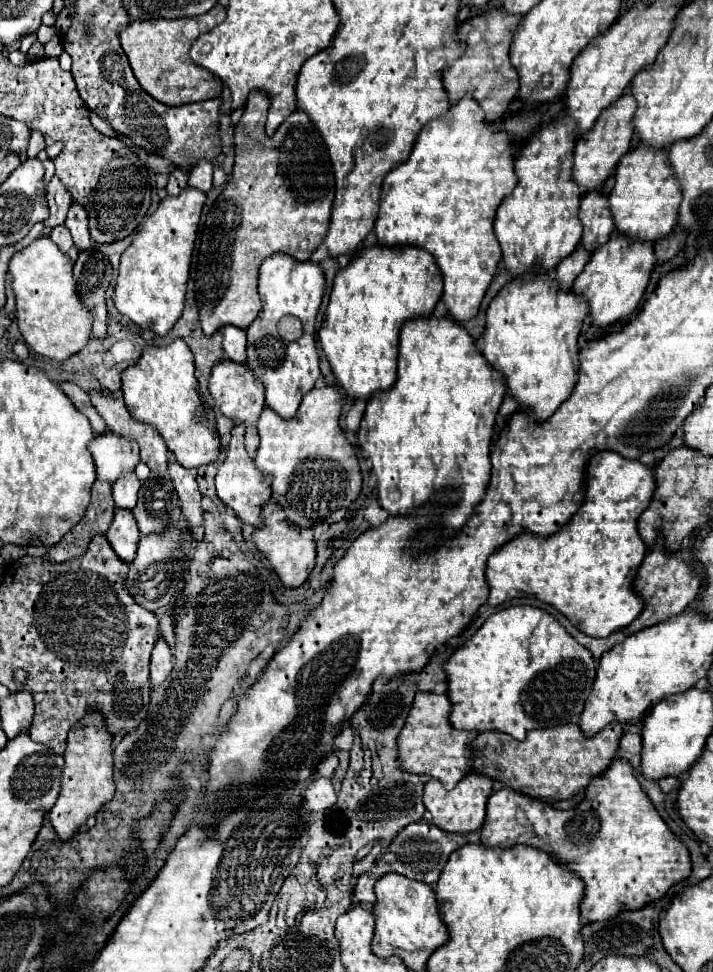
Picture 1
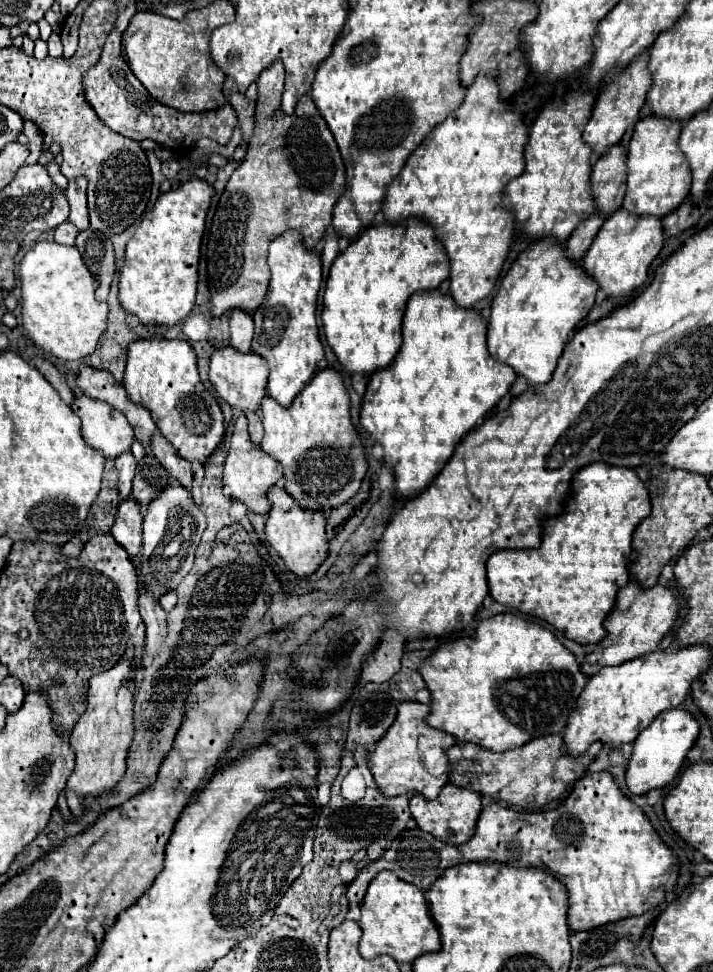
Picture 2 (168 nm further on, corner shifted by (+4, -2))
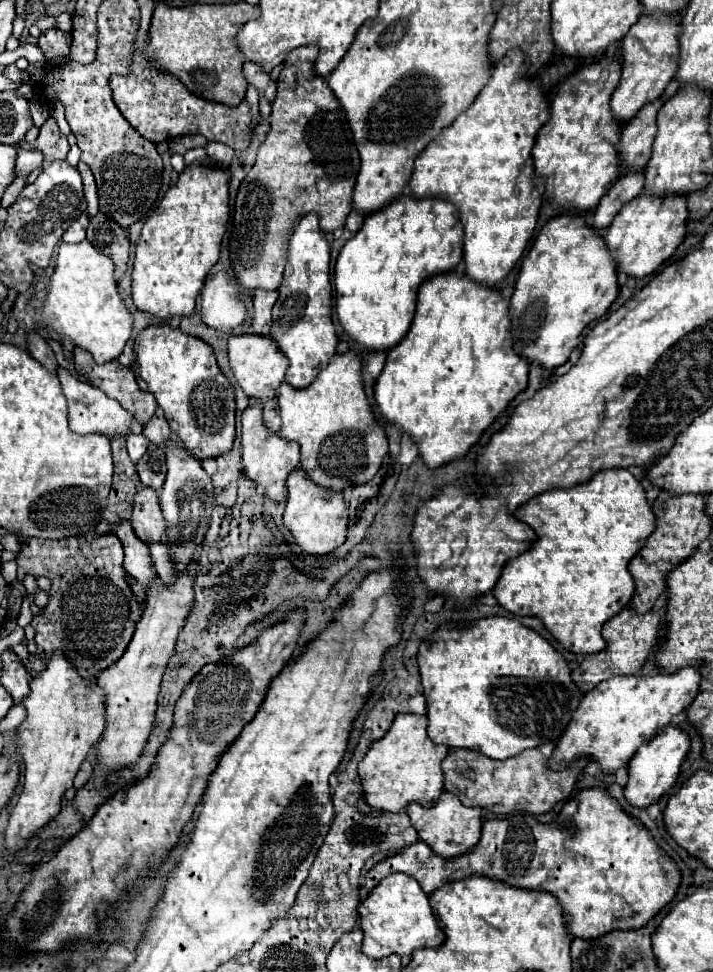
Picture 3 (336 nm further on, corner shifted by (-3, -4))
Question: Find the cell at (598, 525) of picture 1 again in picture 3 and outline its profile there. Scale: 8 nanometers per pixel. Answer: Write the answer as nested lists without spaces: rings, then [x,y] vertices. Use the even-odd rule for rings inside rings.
[[[627,469],[601,471],[579,487],[551,489],[537,495],[537,499],[531,499],[519,507],[517,515],[537,533],[537,541],[529,551],[505,563],[493,595],[511,613],[541,619],[547,631],[565,649],[573,653],[603,651],[605,639],[601,629],[605,621],[627,607],[635,591],[635,581],[627,565],[655,529],[655,515],[647,503],[645,489]]]

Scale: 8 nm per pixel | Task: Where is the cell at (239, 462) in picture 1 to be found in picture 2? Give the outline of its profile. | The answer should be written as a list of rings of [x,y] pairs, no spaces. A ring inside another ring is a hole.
[[[240,415],[234,423],[230,453],[228,453],[226,463],[224,463],[224,491],[228,495],[232,495],[234,499],[240,499],[242,503],[246,503],[254,513],[266,515],[270,511],[270,501],[266,497],[266,491],[268,491],[268,487],[276,485],[278,479],[282,479],[280,463],[250,441],[246,417]]]

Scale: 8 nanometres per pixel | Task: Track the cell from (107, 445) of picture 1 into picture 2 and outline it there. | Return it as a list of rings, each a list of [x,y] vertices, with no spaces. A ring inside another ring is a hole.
[[[76,393],[70,407],[82,421],[84,441],[90,447],[100,449],[106,459],[114,459],[130,449],[134,431],[124,413],[104,401],[90,399],[84,393]]]

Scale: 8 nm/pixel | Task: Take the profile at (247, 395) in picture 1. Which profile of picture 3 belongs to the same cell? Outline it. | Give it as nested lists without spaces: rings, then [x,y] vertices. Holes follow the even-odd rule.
[[[251,333],[231,335],[229,343],[227,343],[227,355],[229,355],[229,367],[231,367],[233,377],[237,379],[239,387],[251,401],[263,403],[263,423],[271,433],[277,433],[281,427],[281,419],[279,419],[275,395],[277,395],[279,385],[283,383],[283,377],[285,377],[285,371],[289,365],[287,359],[283,359],[283,355],[279,353],[273,339],[261,337],[261,335],[251,335]]]

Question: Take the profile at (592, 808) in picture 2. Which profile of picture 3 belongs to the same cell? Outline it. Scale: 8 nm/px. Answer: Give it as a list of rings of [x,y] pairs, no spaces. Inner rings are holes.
[[[601,787],[583,789],[577,795],[577,801],[579,805],[573,815],[555,819],[551,823],[539,823],[529,815],[489,819],[483,823],[481,841],[477,843],[477,847],[471,853],[465,853],[453,859],[443,859],[427,843],[417,841],[401,849],[399,853],[383,859],[381,863],[377,863],[367,873],[363,889],[369,893],[383,877],[387,877],[389,873],[401,871],[401,873],[415,877],[421,889],[427,895],[431,895],[443,883],[457,881],[457,879],[477,873],[477,875],[485,875],[491,879],[505,881],[507,885],[513,885],[513,887],[551,891],[563,905],[565,927],[573,937],[595,939],[613,929],[643,927],[655,913],[659,913],[665,905],[673,901],[677,887],[681,883],[681,871],[677,869],[677,863],[659,847],[651,831],[637,817],[621,809],[619,801],[613,799],[607,789],[601,789]]]

